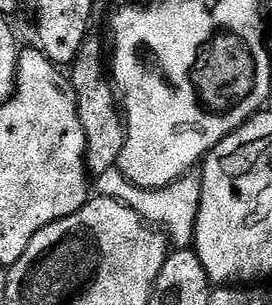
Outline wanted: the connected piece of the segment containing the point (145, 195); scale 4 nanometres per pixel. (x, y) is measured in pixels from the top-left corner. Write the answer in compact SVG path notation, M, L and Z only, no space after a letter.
M108 174L96 177L94 193L100 199L115 200L133 209L147 223L158 226L166 232L170 243L179 250L188 249L195 239L196 220L199 217L201 194L204 182L202 175L188 174L161 188L141 188L129 182L121 174Z

